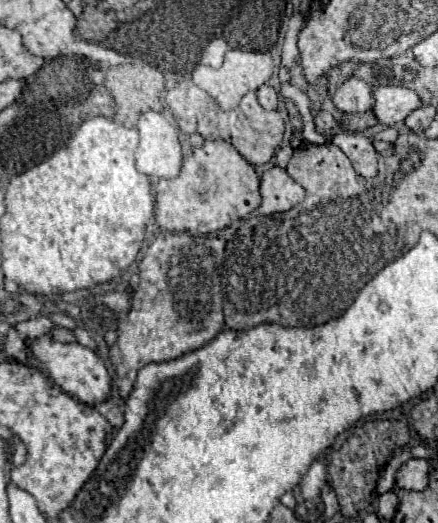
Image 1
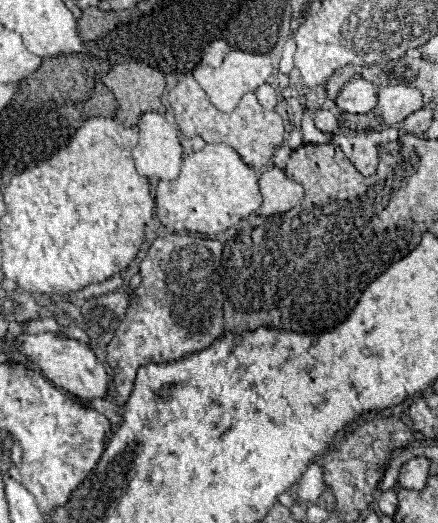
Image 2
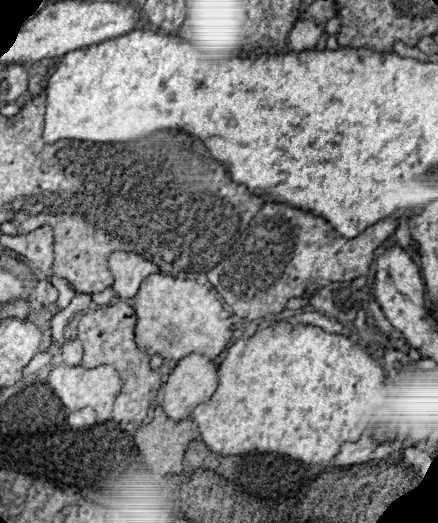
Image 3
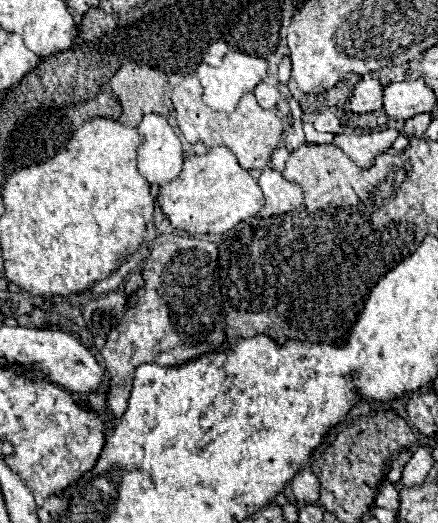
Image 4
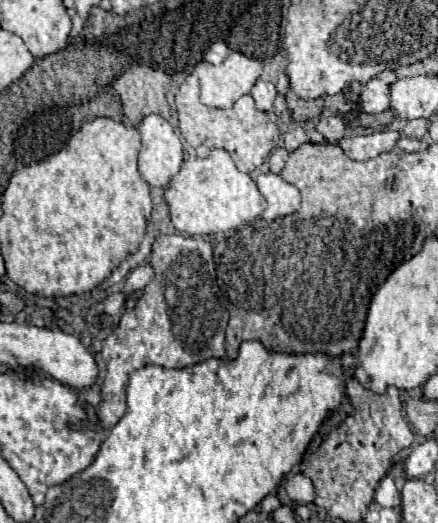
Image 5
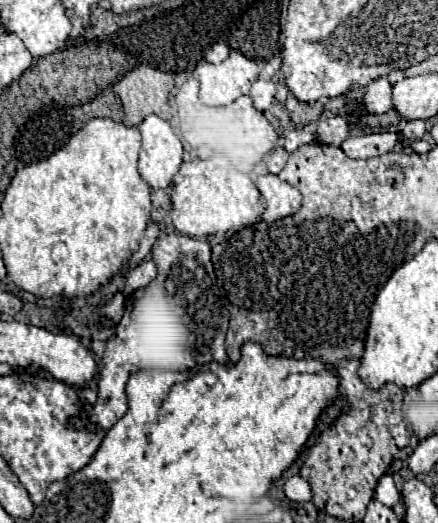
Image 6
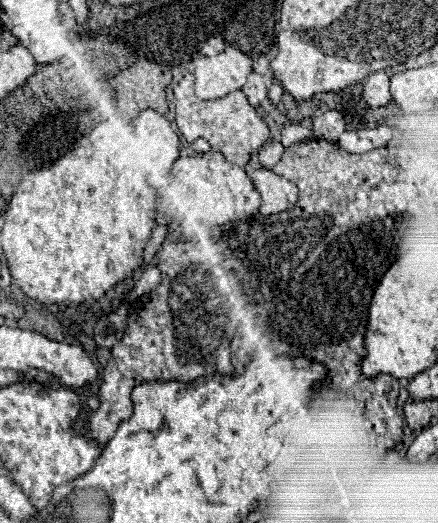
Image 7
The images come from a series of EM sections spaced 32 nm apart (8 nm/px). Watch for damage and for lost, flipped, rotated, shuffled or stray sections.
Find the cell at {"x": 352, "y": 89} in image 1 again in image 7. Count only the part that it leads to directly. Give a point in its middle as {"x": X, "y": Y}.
{"x": 377, "y": 87}

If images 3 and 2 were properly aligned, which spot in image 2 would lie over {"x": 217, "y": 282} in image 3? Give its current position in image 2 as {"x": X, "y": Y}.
{"x": 207, "y": 245}

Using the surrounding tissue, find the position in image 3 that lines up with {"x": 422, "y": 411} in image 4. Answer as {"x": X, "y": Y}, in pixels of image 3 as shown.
{"x": 170, "y": 14}

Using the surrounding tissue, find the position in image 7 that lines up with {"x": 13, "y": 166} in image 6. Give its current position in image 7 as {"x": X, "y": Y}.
{"x": 17, "y": 173}

